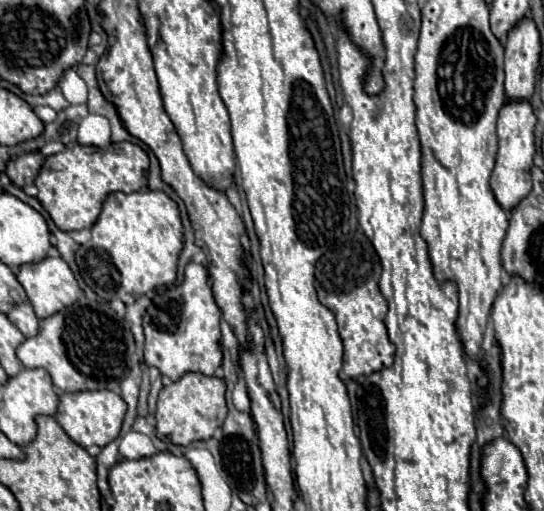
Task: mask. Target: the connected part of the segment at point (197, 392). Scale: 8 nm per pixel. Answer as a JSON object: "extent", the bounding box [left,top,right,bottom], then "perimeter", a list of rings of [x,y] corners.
{"extent":[157,372,227,446],"perimeter":[[[187,372],[183,378],[163,388],[157,398],[157,438],[169,440],[177,446],[187,446],[195,440],[209,440],[214,432],[221,429],[227,416],[225,406],[225,382],[215,376],[199,372]]]}

